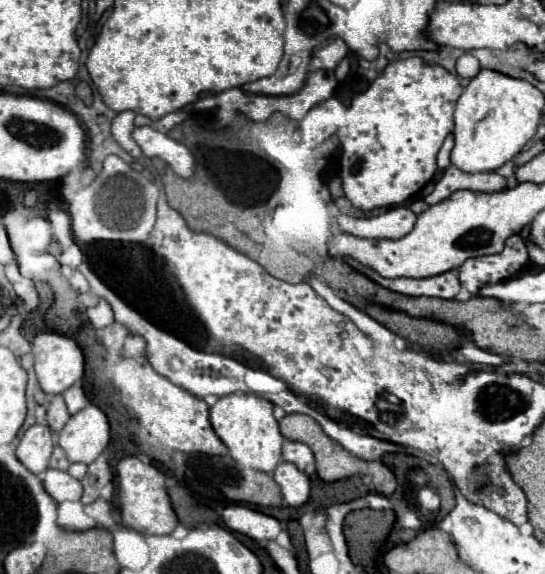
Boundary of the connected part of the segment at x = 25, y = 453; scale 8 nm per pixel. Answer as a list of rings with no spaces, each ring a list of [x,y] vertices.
[[[36,423],[20,439],[16,455],[32,473],[40,475],[42,471],[48,469],[52,449],[54,449],[52,429],[48,425],[38,425]]]

